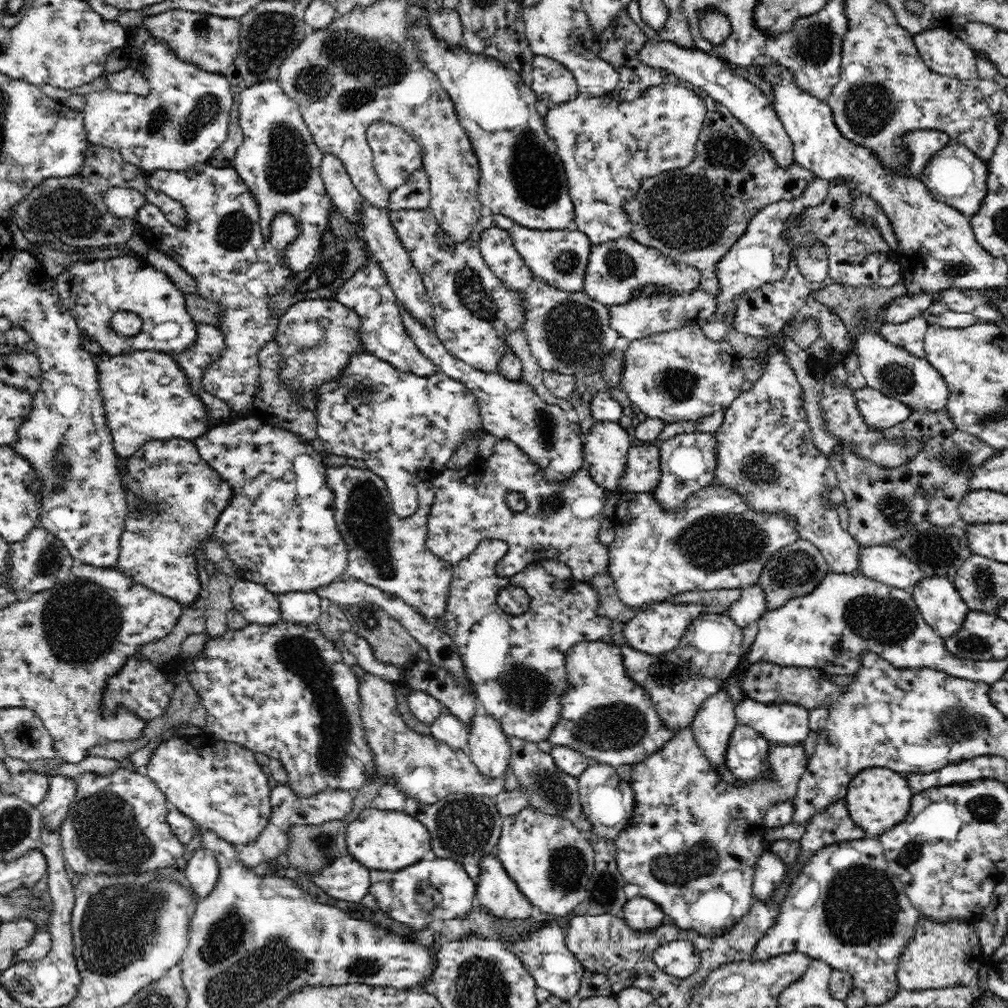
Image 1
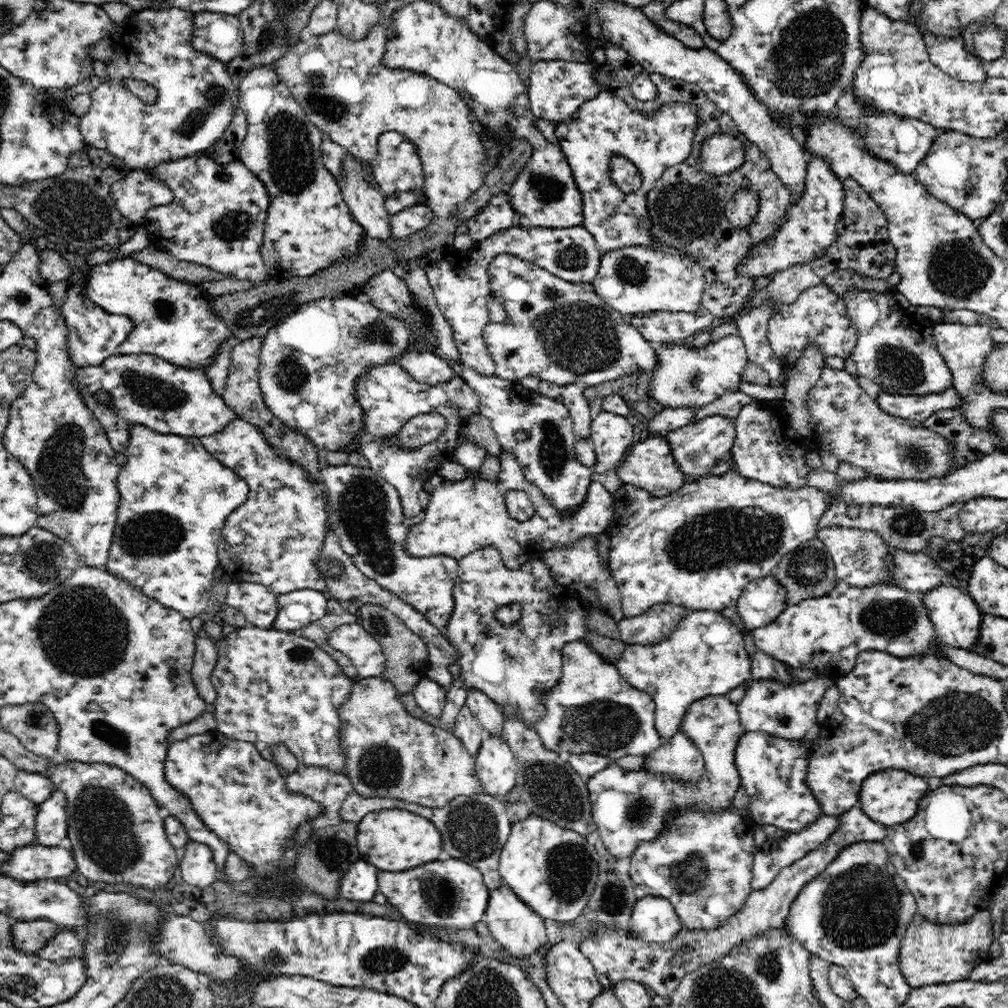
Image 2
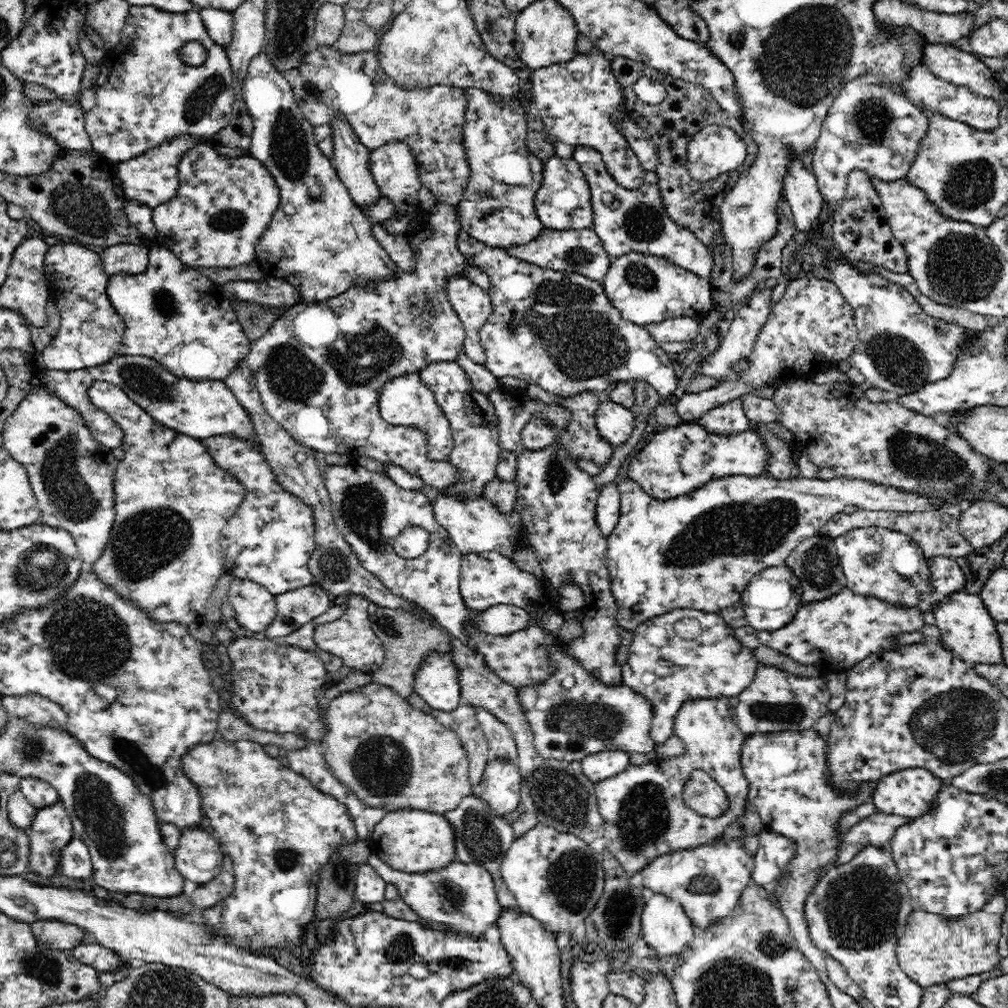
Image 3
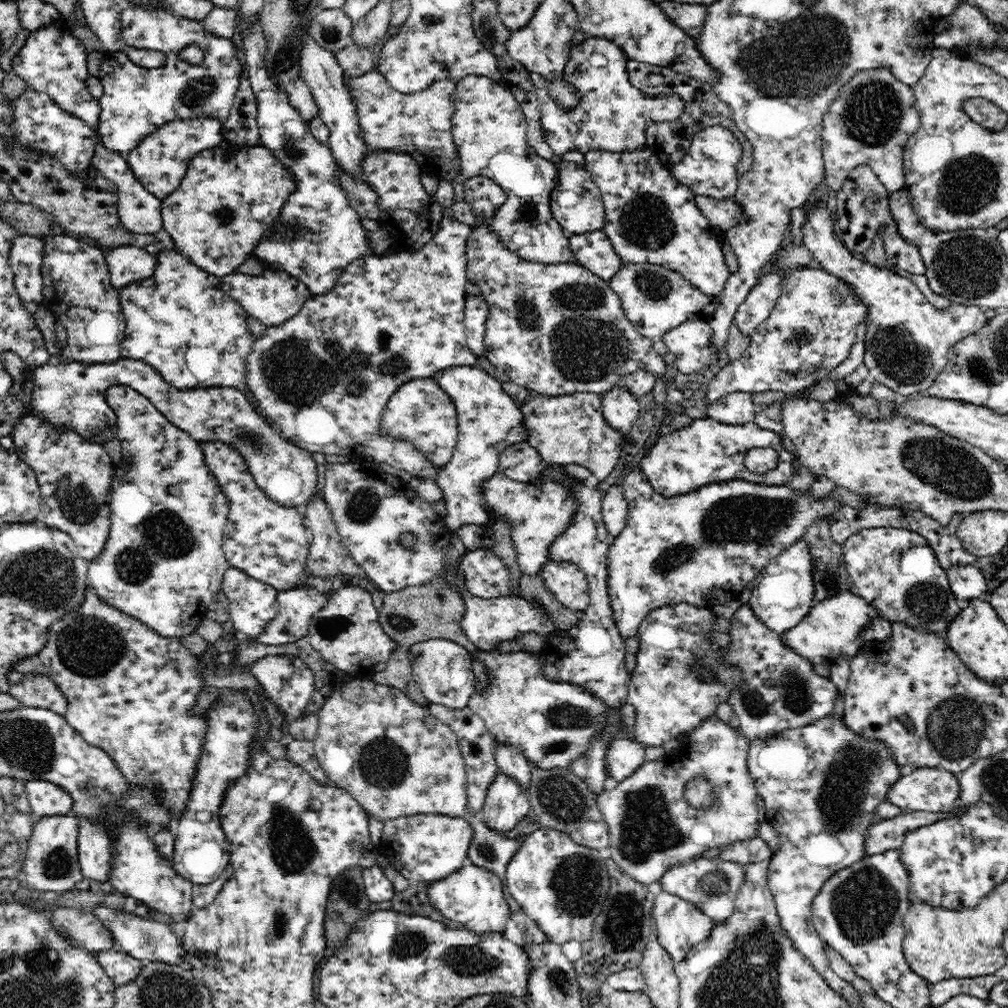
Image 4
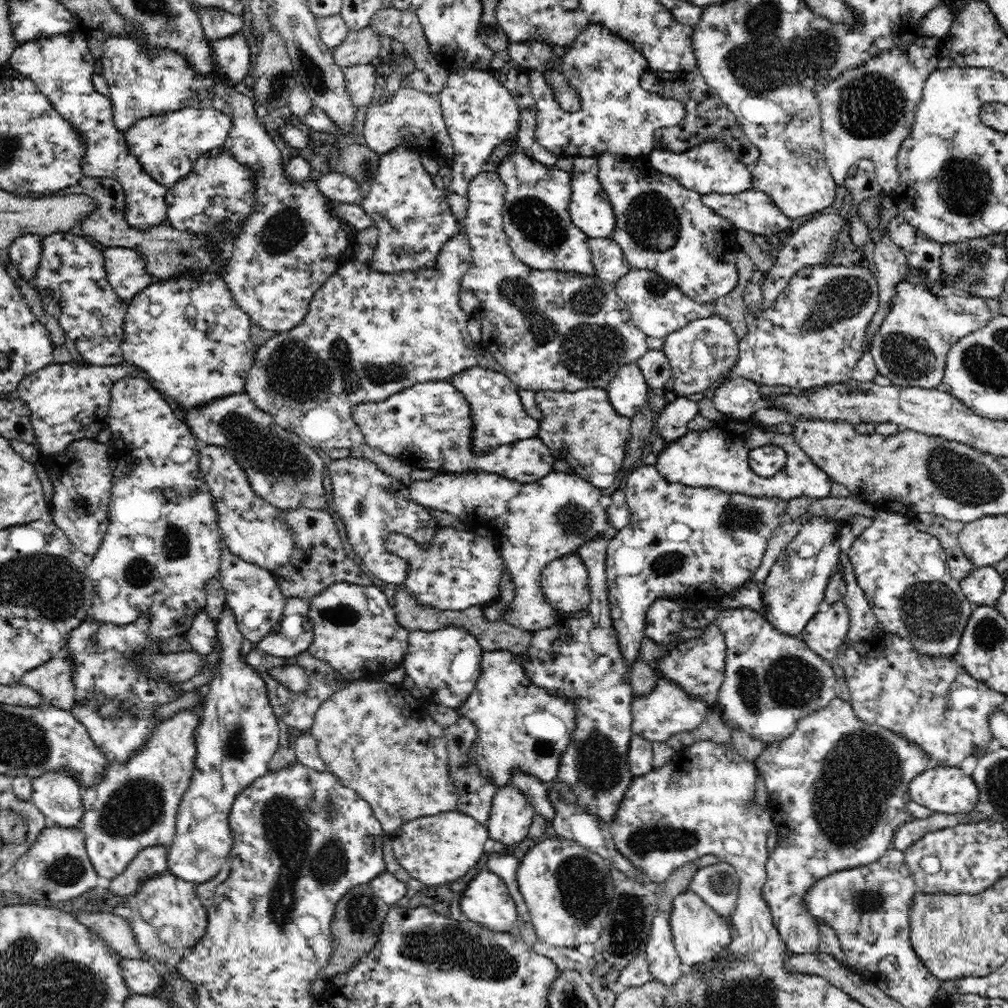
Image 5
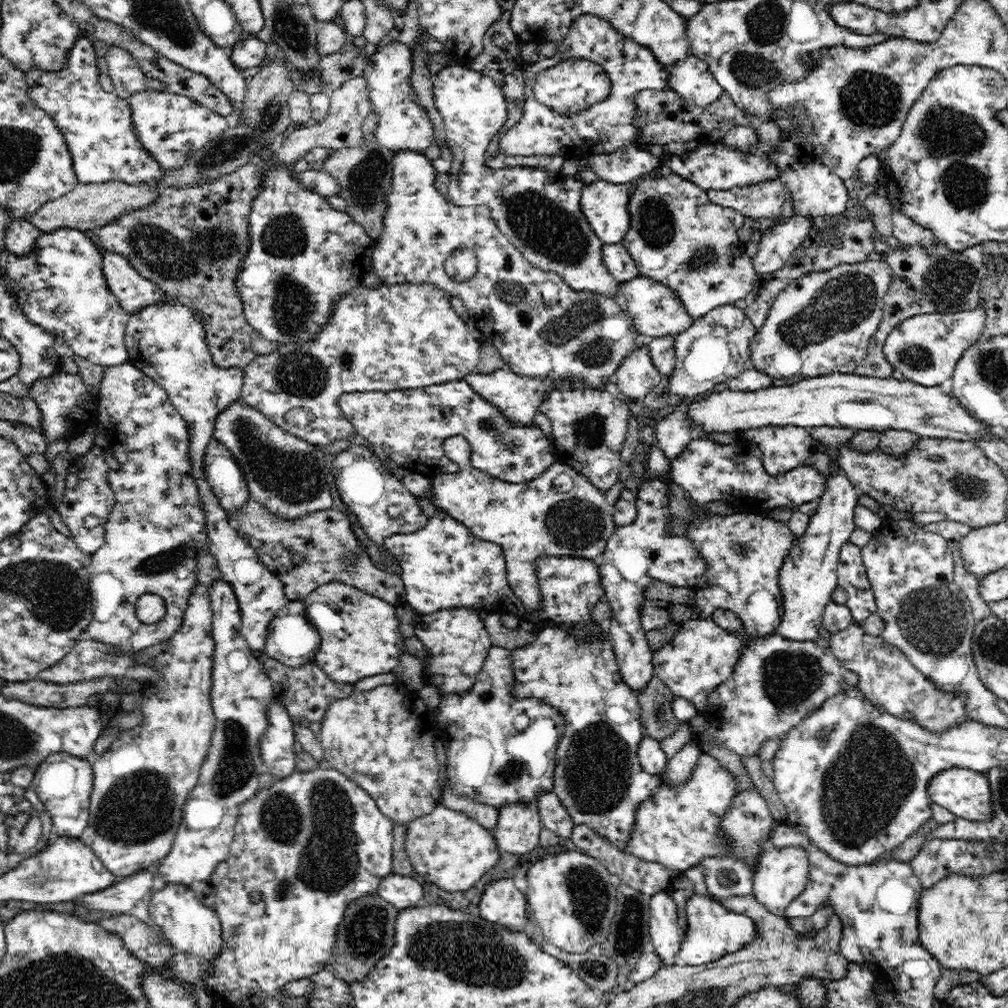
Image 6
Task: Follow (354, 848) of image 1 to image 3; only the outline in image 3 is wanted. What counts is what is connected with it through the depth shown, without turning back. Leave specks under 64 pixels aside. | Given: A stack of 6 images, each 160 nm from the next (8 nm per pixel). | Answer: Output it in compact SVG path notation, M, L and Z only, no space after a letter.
M423 810L390 811L367 841L370 852L394 870L407 873L438 872L456 860L456 829L441 814Z

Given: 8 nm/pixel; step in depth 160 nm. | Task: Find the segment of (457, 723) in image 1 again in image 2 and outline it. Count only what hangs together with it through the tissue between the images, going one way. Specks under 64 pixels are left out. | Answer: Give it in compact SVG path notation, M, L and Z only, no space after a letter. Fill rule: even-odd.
M485 546L459 560L458 576L453 586L454 610L444 632L454 644L461 666L460 676L452 682L446 691L446 702L439 717L440 727L453 733L456 718L465 705L466 691L474 688L489 696L506 714L506 717L518 717L530 729L535 728L544 712L539 698L559 682L562 676L562 647L567 642L580 641L588 634L586 616L592 608L591 604L572 586L558 584L547 572L542 560L524 562L518 570L510 570L504 566L500 551L492 546ZM510 603L518 603L521 617L512 626L504 626L495 620L495 610Z

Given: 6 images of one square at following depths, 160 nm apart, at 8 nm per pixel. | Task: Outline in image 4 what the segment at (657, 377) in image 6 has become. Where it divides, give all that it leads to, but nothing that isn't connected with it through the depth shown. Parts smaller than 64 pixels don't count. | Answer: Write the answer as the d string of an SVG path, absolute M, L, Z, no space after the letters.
M616 384L611 390L603 393L601 398L601 409L605 415L605 421L620 430L623 435L630 432L638 418L638 410L640 410L638 397L623 388L626 385Z

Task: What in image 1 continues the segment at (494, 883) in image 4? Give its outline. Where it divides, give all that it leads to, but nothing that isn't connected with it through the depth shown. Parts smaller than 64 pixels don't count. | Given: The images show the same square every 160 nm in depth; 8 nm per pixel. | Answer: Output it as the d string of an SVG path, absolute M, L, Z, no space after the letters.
M437 858L432 862L422 860L397 871L371 869L369 893L376 898L377 906L389 918L397 920L415 932L424 929L432 920L455 922L468 916L476 902L477 883L469 877L458 861Z

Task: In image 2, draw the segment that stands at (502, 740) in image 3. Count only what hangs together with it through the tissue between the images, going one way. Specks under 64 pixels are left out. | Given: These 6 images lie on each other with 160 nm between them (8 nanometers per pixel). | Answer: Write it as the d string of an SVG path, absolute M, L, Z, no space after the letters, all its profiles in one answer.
M471 688L466 691L465 704L478 719L478 723L486 735L502 738L502 726L505 723L504 712L489 696L478 689Z

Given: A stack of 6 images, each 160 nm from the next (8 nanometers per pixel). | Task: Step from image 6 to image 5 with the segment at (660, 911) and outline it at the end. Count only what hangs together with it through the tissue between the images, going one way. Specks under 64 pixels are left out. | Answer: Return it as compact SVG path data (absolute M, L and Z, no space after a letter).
M660 911L654 916L644 955L654 979L674 983L682 975L684 966L673 943L672 925L669 917Z

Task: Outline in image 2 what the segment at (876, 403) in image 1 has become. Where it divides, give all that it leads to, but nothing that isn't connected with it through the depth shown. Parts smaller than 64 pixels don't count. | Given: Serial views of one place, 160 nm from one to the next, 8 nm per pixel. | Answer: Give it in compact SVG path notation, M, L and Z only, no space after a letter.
M948 387L944 391L932 391L930 394L912 394L900 396L881 392L875 401L880 403L884 412L897 415L898 418L913 419L922 422L942 409L956 409L964 404L964 397L956 387Z

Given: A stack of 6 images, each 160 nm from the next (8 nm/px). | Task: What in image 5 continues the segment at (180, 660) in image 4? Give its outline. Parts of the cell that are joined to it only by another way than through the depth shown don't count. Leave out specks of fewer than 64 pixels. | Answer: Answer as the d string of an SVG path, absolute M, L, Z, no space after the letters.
M144 615L129 625L97 624L86 618L70 632L68 644L60 650L73 662L75 702L70 711L85 724L95 746L110 762L125 761L140 750L161 722L154 716L156 708L179 697L174 681L152 679L132 661L138 652L162 653L158 642L147 636L149 627Z

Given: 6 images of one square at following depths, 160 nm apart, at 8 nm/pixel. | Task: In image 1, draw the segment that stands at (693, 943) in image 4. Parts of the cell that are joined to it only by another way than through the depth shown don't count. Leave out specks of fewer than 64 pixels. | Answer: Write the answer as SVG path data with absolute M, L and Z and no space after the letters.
M643 894L626 902L622 907L622 912L626 924L636 930L656 929L669 922L668 916L661 906Z

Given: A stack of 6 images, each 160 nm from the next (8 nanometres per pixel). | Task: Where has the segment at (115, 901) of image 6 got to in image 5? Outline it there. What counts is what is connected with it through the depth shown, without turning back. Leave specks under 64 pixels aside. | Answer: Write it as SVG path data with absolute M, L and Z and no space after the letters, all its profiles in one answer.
M150 846L136 854L126 870L111 879L108 890L118 896L134 895L149 878L167 872L169 849L162 846Z

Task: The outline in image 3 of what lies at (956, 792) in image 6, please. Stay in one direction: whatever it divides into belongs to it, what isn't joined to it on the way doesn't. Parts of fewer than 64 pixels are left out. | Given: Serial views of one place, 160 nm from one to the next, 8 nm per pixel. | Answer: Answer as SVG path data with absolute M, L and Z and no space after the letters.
M907 768L887 774L875 784L872 801L880 813L916 818L934 808L939 794L946 782L942 782L932 771L919 768Z

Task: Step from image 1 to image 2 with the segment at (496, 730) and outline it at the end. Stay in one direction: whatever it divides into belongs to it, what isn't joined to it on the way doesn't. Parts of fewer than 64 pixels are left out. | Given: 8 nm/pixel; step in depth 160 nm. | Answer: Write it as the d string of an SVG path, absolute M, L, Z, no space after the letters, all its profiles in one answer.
M487 734L482 742L481 752L478 753L477 758L474 759L476 760L475 769L477 778L486 795L499 797L504 800L504 796L508 795L516 786L518 770L516 756L514 756L512 750L507 746L507 743L498 736Z

